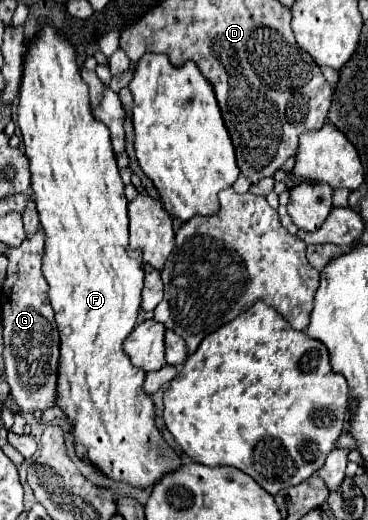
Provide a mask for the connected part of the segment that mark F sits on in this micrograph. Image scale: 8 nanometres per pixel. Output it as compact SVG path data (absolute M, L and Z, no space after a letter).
M45 25L37 37L29 43L29 51L25 51L25 63L23 63L23 79L21 79L21 95L19 95L19 107L17 107L17 125L21 129L21 137L25 143L25 155L31 163L31 187L37 199L37 211L39 211L39 221L45 231L45 251L43 251L43 275L49 283L49 303L55 311L55 321L57 329L61 335L61 359L59 359L59 369L57 369L57 407L65 413L71 429L69 433L73 435L73 445L75 453L79 459L87 459L93 467L97 467L103 475L117 483L127 483L137 489L147 489L153 487L163 479L163 475L169 475L177 471L183 461L177 455L177 451L163 439L159 427L155 425L155 403L153 399L143 391L143 381L145 381L145 371L137 369L131 365L129 357L123 353L123 343L131 335L131 331L137 325L137 315L141 309L141 289L143 289L143 261L141 255L137 255L135 249L129 247L129 217L127 217L127 199L123 193L123 181L119 177L119 169L115 163L115 153L111 147L111 137L109 129L95 121L89 105L89 91L87 85L83 83L79 75L79 65L77 65L77 55L75 49L69 41L65 41L53 27Z

